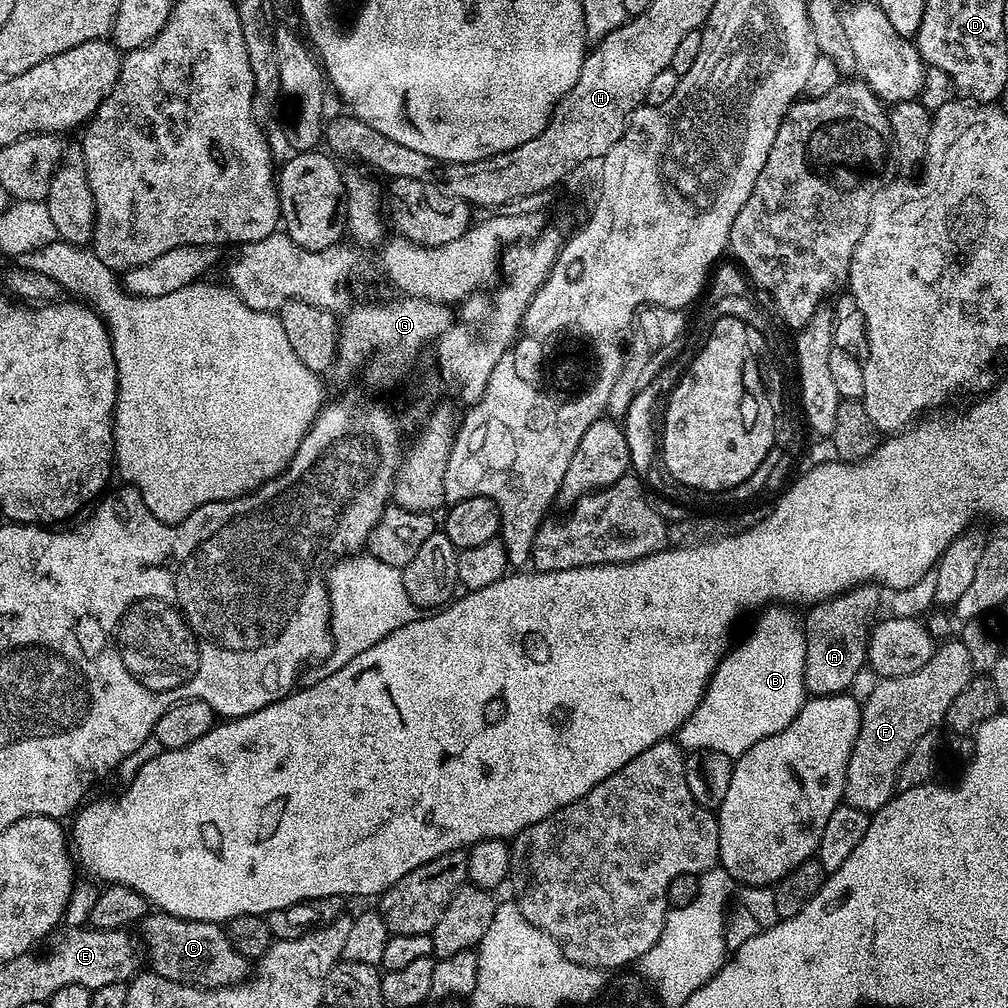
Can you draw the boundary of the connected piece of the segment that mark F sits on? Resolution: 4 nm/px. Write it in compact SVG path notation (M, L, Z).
M948 638L936 653L914 674L902 678L880 678L870 698L860 709L860 729L846 766L843 803L869 814L876 812L897 795L900 768L918 738L935 733L946 718L954 698L973 678L970 653L959 638Z

